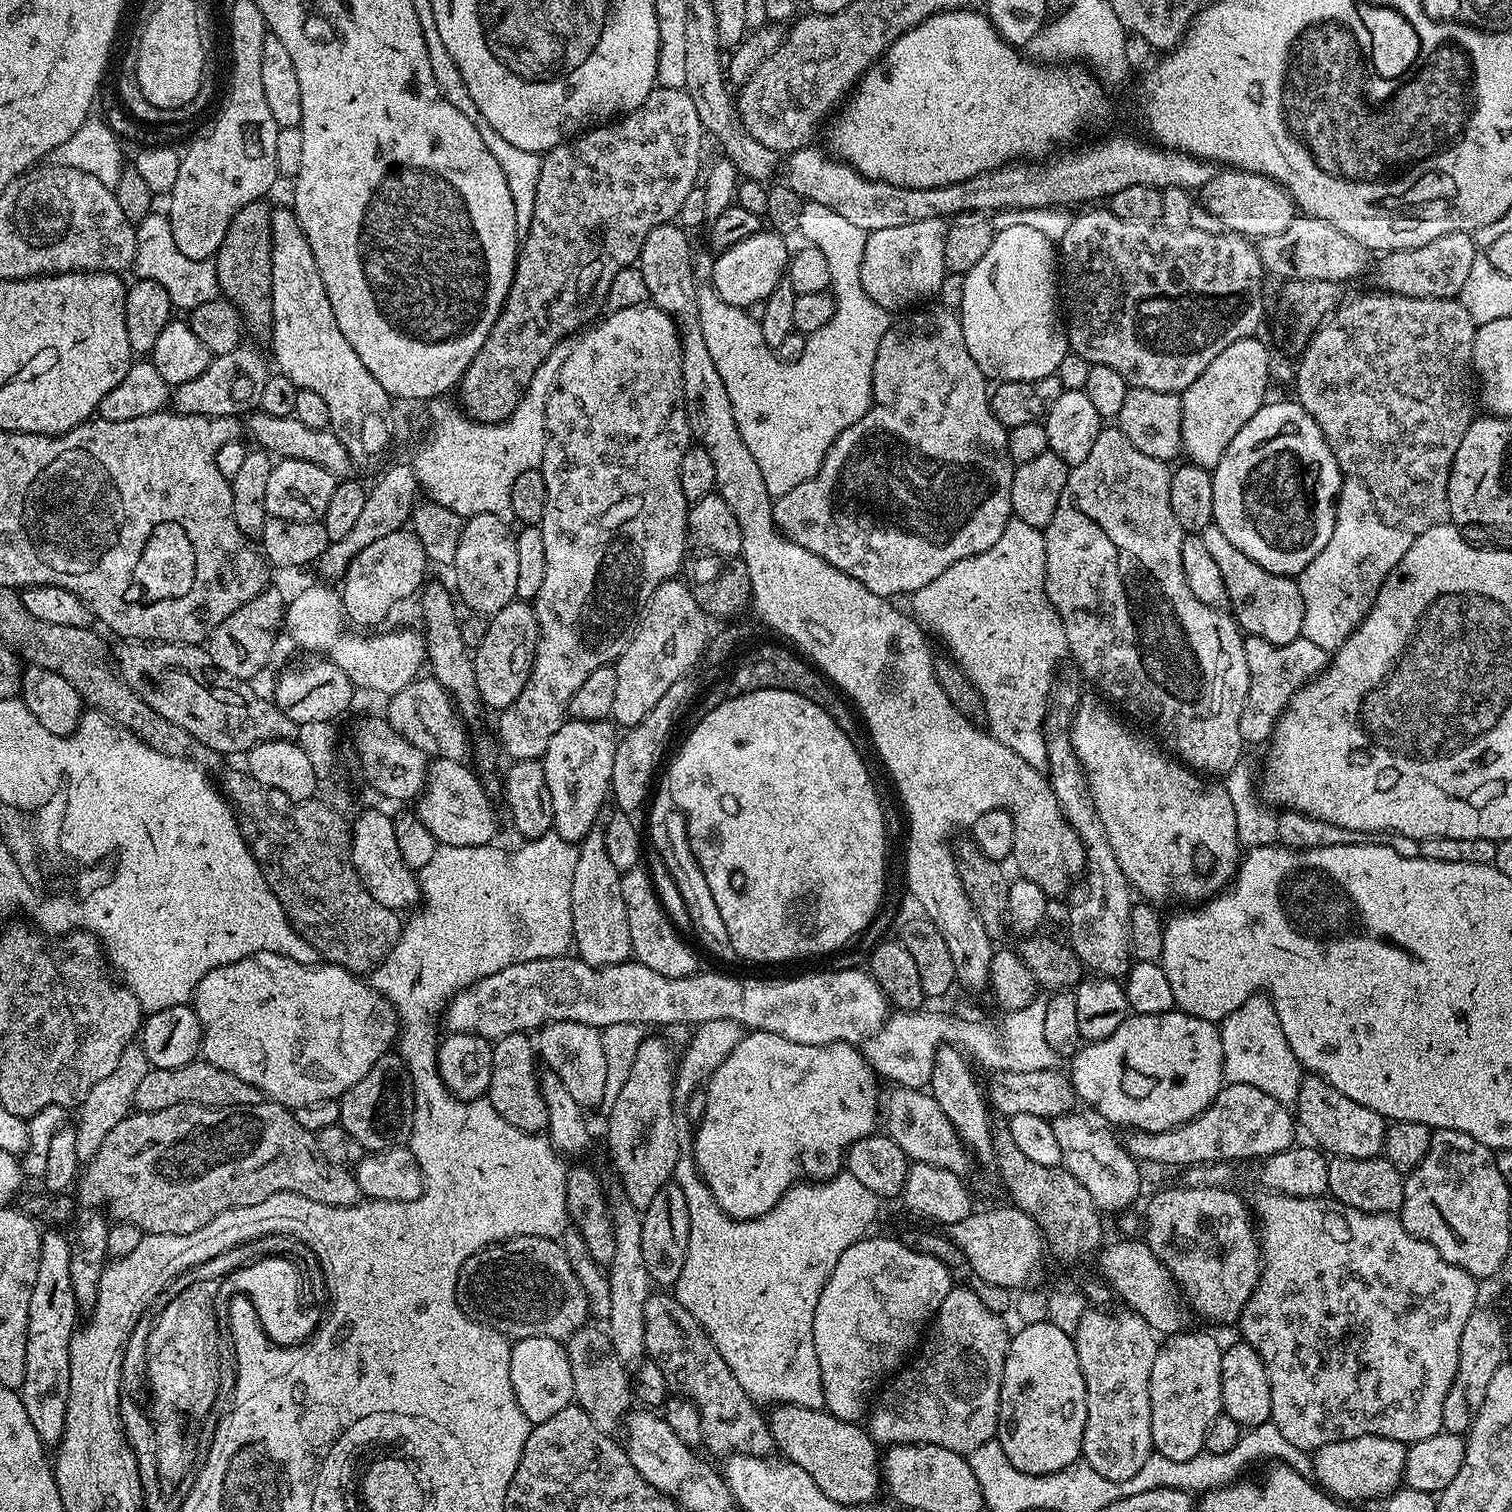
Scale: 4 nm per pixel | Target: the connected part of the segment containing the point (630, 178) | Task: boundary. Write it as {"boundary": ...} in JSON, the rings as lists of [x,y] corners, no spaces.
{"boundary":[[[657,86],[648,95],[646,102],[642,102],[642,106],[638,106],[630,113],[621,115],[615,122],[593,127],[591,130],[585,131],[583,134],[543,153],[542,174],[538,174],[538,194],[534,198],[534,218],[530,218],[530,230],[523,233],[522,243],[519,245],[516,257],[516,273],[512,275],[512,285],[508,291],[508,297],[504,300],[504,308],[498,314],[486,342],[482,342],[482,350],[478,350],[478,354],[470,362],[470,366],[464,372],[458,385],[461,404],[459,407],[462,409],[463,415],[467,416],[469,420],[476,421],[477,424],[500,424],[514,414],[514,410],[530,386],[538,366],[542,366],[542,362],[546,362],[550,350],[554,350],[554,346],[563,344],[572,338],[568,336],[574,335],[573,337],[575,337],[577,333],[587,329],[597,319],[596,311],[599,310],[600,304],[602,308],[602,297],[607,293],[608,287],[612,285],[613,278],[623,268],[631,268],[639,261],[642,246],[652,230],[663,224],[671,224],[679,217],[682,202],[686,202],[688,195],[698,187],[698,181],[702,176],[700,151],[704,148],[704,140],[706,141],[706,133],[698,118],[698,109],[694,106],[694,98],[690,98],[690,94],[683,88]]]}

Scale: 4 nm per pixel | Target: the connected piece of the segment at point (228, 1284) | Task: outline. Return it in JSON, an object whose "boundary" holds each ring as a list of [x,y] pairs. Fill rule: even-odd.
{"boundary":[[[288,1258],[279,1260],[276,1264],[251,1264],[245,1263],[243,1268],[232,1272],[225,1279],[224,1288],[231,1295],[243,1295],[248,1297],[256,1310],[260,1326],[277,1346],[295,1346],[309,1338],[316,1326],[316,1321],[310,1314],[304,1314],[305,1309],[296,1301],[298,1280],[302,1272],[299,1272]]]}

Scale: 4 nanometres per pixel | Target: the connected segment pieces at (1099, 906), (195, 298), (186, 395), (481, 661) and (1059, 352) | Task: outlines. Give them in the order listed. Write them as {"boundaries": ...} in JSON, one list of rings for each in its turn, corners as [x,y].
{"boundaries":[[[[1062,684],[1053,691],[1048,717],[1044,720],[1044,737],[1048,750],[1046,775],[1052,781],[1052,789],[1068,825],[1080,835],[1086,853],[1082,879],[1070,892],[1072,905],[1068,908],[1066,940],[1085,969],[1101,976],[1123,978],[1134,963],[1130,938],[1134,892],[1118,866],[1118,858],[1114,858],[1114,850],[1110,850],[1106,830],[1102,830],[1102,822],[1096,816],[1092,795],[1088,792],[1088,779],[1084,777],[1084,768],[1072,745],[1072,715],[1080,705],[1082,689],[1076,684]]],[[[153,214],[145,218],[136,229],[136,263],[134,272],[137,277],[158,282],[166,294],[170,294],[173,309],[191,310],[220,296],[216,277],[216,266],[212,260],[186,258],[178,246],[174,246],[174,234],[170,230],[167,215]]],[[[248,342],[230,350],[230,354],[213,356],[212,361],[194,378],[194,382],[182,382],[170,392],[170,404],[173,409],[187,416],[235,416],[243,417],[259,409],[262,402],[262,390],[266,387],[270,375],[270,360]]],[[[515,599],[512,603],[502,606],[502,610],[498,610],[487,621],[485,636],[475,648],[472,662],[485,709],[509,708],[522,694],[532,673],[539,637],[540,623],[536,617],[536,609],[523,600]]],[[[1015,224],[1014,226],[1006,226],[1005,228],[999,229],[993,235],[992,241],[990,242],[990,250],[986,250],[986,254],[979,260],[978,266],[974,266],[974,270],[970,270],[964,276],[962,302],[958,309],[958,315],[962,322],[962,334],[966,338],[966,350],[970,350],[970,358],[974,358],[974,362],[978,362],[978,370],[982,370],[984,377],[991,378],[996,382],[1006,380],[1010,382],[1030,382],[1031,380],[1041,380],[1042,378],[1056,374],[1058,366],[1062,366],[1062,358],[1070,355],[1066,324],[1062,319],[1061,309],[1060,312],[1056,309],[1056,300],[1058,304],[1057,245],[1050,238],[1046,238],[1046,234],[1042,234],[1042,230],[1034,230],[1034,226]]]]}

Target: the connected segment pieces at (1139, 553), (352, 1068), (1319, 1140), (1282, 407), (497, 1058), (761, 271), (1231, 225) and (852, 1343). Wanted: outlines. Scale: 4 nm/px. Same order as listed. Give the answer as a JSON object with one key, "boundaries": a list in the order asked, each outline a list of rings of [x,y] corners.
{"boundaries":[[[[1101,427],[1098,438],[1094,438],[1094,447],[1090,449],[1086,462],[1078,462],[1069,467],[1062,498],[1058,498],[1058,510],[1054,510],[1054,518],[1050,518],[1048,527],[1043,529],[1046,550],[1044,592],[1048,596],[1048,601],[1054,606],[1054,610],[1062,618],[1070,660],[1080,667],[1081,674],[1094,687],[1101,688],[1096,690],[1103,693],[1121,713],[1129,712],[1133,716],[1131,719],[1137,725],[1145,724],[1146,727],[1152,728],[1151,735],[1181,764],[1197,774],[1220,778],[1234,765],[1241,763],[1240,751],[1245,751],[1246,748],[1242,734],[1238,730],[1238,722],[1242,718],[1242,710],[1246,706],[1246,698],[1250,690],[1250,666],[1246,666],[1245,637],[1236,627],[1231,615],[1221,614],[1217,609],[1198,602],[1198,598],[1194,598],[1194,593],[1186,583],[1186,574],[1182,574],[1182,542],[1186,533],[1182,526],[1178,526],[1178,518],[1174,518],[1174,510],[1170,510],[1172,468],[1163,460],[1142,454],[1142,450],[1138,450],[1130,443],[1130,438],[1122,434],[1120,427],[1111,427]]],[[[260,952],[257,956],[247,956],[233,964],[223,964],[198,982],[194,993],[194,1007],[198,1016],[198,1022],[202,1026],[202,1056],[209,1064],[213,1064],[218,1070],[234,1074],[242,1082],[257,1088],[269,1101],[282,1104],[289,1110],[295,1110],[302,1106],[310,1106],[310,1102],[322,1102],[323,1100],[335,1100],[349,1092],[362,1078],[366,1078],[368,1071],[373,1068],[379,1060],[383,1060],[389,1055],[388,1048],[397,1043],[398,1021],[396,1011],[392,1008],[392,1003],[385,996],[372,989],[371,983],[364,984],[359,975],[348,972],[342,966],[327,962],[317,962],[314,964],[299,964],[285,956],[279,956],[273,952]]],[[[1305,1075],[1300,1082],[1298,1098],[1294,1105],[1294,1116],[1299,1127],[1313,1136],[1315,1147],[1329,1157],[1358,1158],[1371,1160],[1379,1157],[1384,1150],[1386,1121],[1374,1110],[1346,1098],[1334,1086],[1326,1083],[1321,1076]]],[[[1295,399],[1280,400],[1277,404],[1272,402],[1263,404],[1258,414],[1254,414],[1254,418],[1250,418],[1250,422],[1246,422],[1246,426],[1238,430],[1238,434],[1234,434],[1234,442],[1226,446],[1226,454],[1222,454],[1222,462],[1218,462],[1218,466],[1211,469],[1211,473],[1214,482],[1214,514],[1212,515],[1214,526],[1222,530],[1222,534],[1226,534],[1226,538],[1230,538],[1230,542],[1238,546],[1242,554],[1246,554],[1246,558],[1254,558],[1258,566],[1279,576],[1296,578],[1304,573],[1306,566],[1310,566],[1310,562],[1314,562],[1314,558],[1318,558],[1322,546],[1330,542],[1330,534],[1334,534],[1336,529],[1336,500],[1340,496],[1342,473],[1322,430],[1318,430],[1318,422],[1314,422],[1314,418],[1310,418],[1308,411]]],[[[531,1035],[507,1036],[495,1041],[486,1099],[492,1103],[494,1110],[498,1110],[502,1118],[506,1118],[506,1122],[510,1122],[510,1126],[523,1132],[540,1134],[548,1127],[548,1111],[546,1102],[542,1102],[536,1064],[538,1065],[538,1052]]],[[[761,230],[723,249],[712,264],[712,284],[716,287],[718,299],[735,308],[746,309],[751,303],[767,298],[782,283],[788,270],[790,248],[784,242],[783,235],[772,230]]],[[[1220,170],[1217,171],[1210,182],[1206,182],[1198,190],[1198,204],[1205,208],[1214,219],[1217,220],[1221,229],[1236,233],[1237,236],[1249,238],[1259,238],[1270,234],[1282,234],[1286,226],[1296,219],[1298,209],[1292,200],[1292,195],[1287,188],[1283,188],[1279,180],[1271,180],[1268,176],[1254,174],[1253,172],[1241,172],[1239,170]]],[[[896,1238],[872,1239],[860,1240],[850,1246],[842,1258],[838,1258],[838,1266],[834,1266],[826,1286],[822,1286],[822,1294],[814,1310],[812,1333],[822,1374],[824,1408],[839,1420],[856,1422],[861,1419],[860,1415],[863,1417],[869,1411],[885,1381],[913,1355],[946,1294],[950,1294],[954,1287],[952,1275],[942,1262],[938,1262],[938,1258],[926,1258],[926,1254],[910,1250]]]]}

